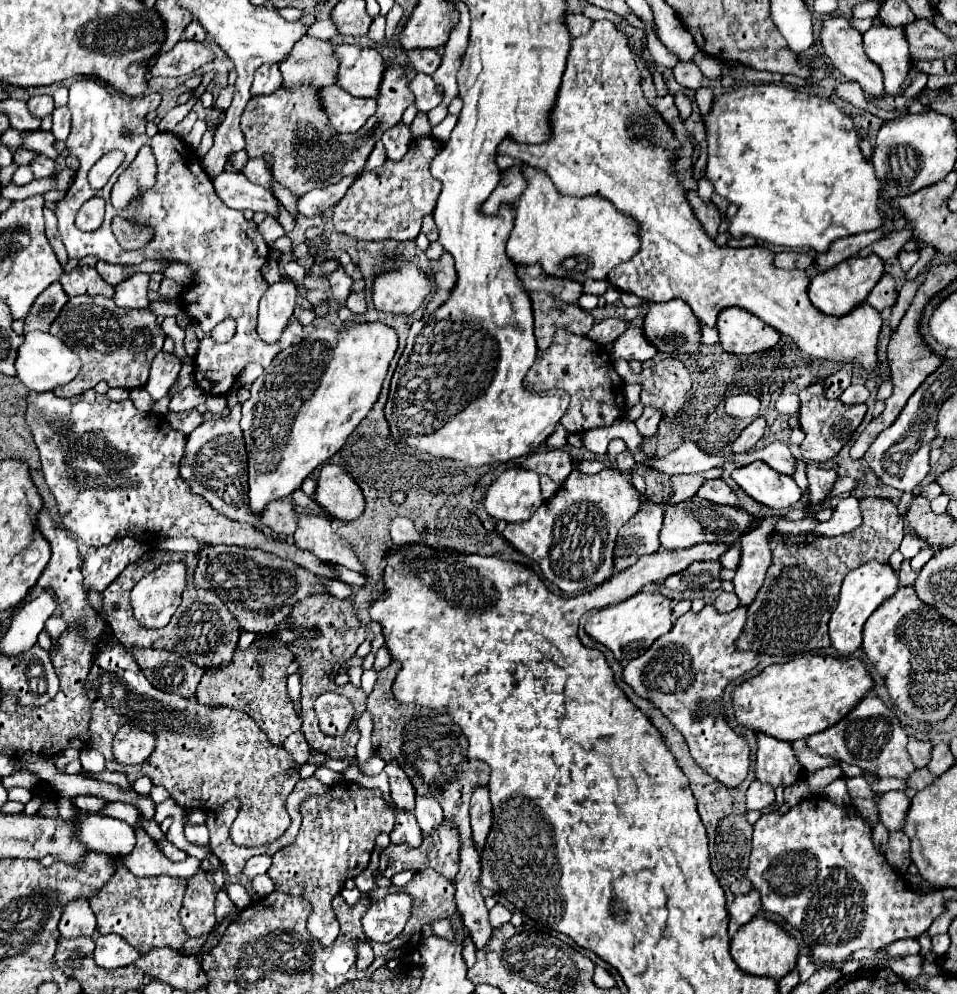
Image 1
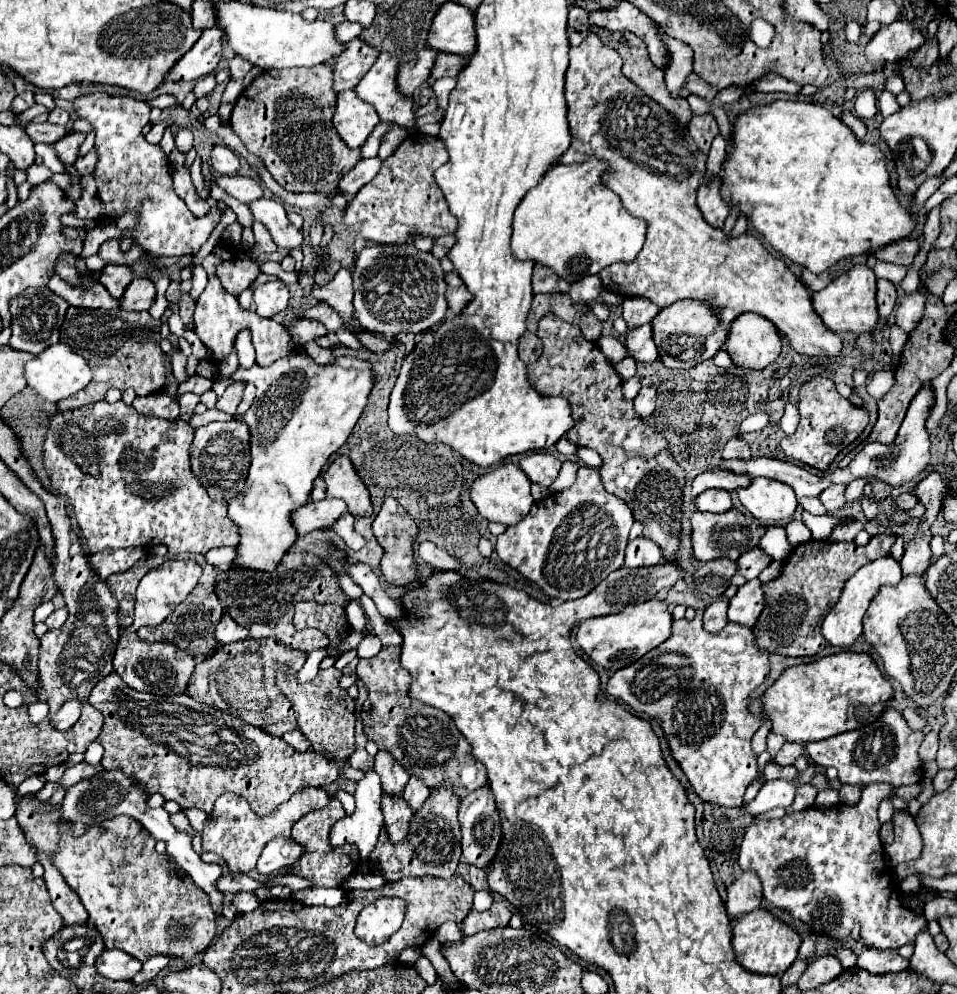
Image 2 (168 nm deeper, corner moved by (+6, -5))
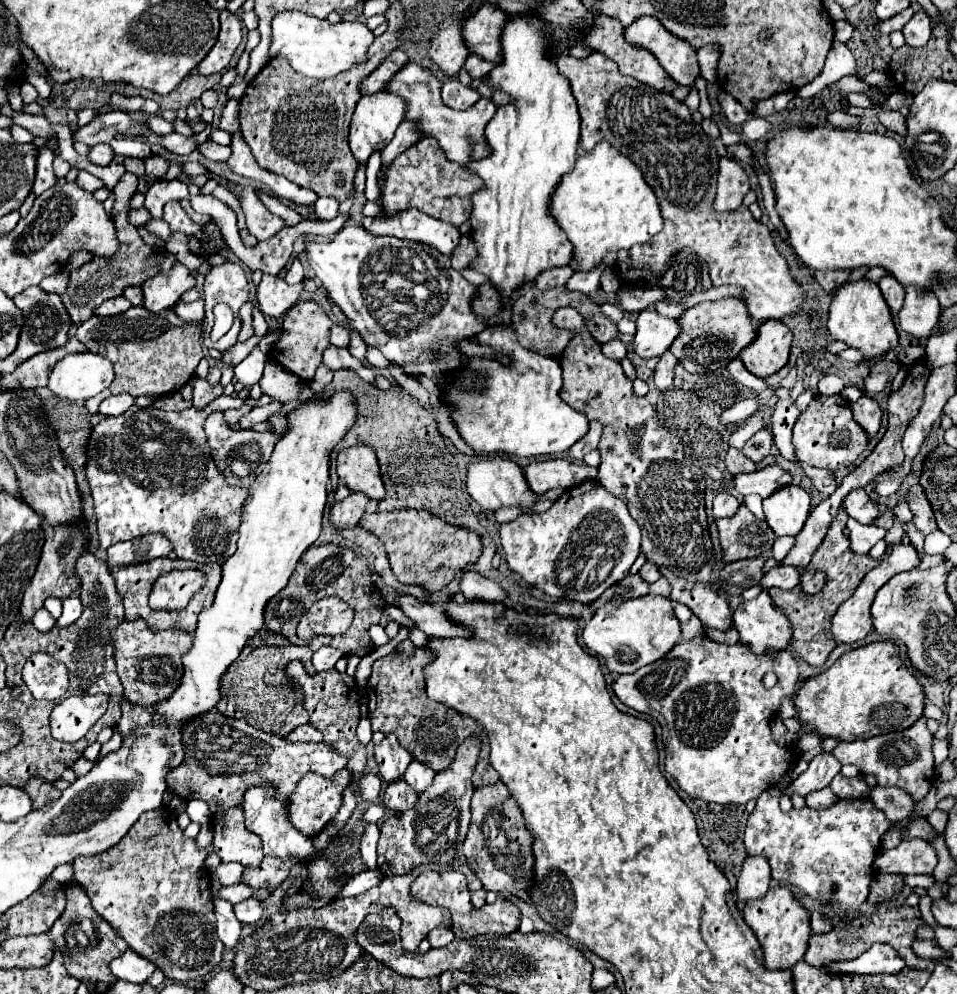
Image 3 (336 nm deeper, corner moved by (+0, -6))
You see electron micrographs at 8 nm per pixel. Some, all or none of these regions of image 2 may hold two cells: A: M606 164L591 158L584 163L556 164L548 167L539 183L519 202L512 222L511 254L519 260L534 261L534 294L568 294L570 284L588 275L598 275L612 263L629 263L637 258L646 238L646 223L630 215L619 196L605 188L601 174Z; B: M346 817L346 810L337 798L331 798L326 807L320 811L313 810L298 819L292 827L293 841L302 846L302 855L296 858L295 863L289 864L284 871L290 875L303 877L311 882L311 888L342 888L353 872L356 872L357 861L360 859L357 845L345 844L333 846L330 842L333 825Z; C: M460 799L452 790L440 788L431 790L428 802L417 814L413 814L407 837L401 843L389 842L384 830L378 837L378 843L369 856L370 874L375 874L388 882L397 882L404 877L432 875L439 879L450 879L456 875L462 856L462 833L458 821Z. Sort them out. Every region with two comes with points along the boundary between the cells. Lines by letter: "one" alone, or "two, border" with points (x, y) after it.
A: two, border (534, 263), (540, 262), (549, 266), (570, 283)
B: one
C: one

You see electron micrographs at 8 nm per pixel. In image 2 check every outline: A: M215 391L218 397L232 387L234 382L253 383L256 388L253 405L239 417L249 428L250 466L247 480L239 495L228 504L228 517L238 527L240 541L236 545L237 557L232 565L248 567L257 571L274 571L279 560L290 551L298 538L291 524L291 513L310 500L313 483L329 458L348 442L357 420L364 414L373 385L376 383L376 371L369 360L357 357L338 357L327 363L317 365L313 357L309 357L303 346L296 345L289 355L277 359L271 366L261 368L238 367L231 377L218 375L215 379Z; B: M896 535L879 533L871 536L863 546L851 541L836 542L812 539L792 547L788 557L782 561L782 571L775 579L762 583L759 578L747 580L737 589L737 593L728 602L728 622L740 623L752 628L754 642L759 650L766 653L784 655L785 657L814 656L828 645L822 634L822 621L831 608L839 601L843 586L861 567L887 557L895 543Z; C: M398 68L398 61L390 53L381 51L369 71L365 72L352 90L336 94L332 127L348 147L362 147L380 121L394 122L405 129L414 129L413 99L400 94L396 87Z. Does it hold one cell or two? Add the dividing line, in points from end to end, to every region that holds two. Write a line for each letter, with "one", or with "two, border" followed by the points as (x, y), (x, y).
A: one
B: two, border (762, 583), (764, 607), (757, 615), (752, 628)
C: two, border (351, 90), (372, 106), (380, 120)

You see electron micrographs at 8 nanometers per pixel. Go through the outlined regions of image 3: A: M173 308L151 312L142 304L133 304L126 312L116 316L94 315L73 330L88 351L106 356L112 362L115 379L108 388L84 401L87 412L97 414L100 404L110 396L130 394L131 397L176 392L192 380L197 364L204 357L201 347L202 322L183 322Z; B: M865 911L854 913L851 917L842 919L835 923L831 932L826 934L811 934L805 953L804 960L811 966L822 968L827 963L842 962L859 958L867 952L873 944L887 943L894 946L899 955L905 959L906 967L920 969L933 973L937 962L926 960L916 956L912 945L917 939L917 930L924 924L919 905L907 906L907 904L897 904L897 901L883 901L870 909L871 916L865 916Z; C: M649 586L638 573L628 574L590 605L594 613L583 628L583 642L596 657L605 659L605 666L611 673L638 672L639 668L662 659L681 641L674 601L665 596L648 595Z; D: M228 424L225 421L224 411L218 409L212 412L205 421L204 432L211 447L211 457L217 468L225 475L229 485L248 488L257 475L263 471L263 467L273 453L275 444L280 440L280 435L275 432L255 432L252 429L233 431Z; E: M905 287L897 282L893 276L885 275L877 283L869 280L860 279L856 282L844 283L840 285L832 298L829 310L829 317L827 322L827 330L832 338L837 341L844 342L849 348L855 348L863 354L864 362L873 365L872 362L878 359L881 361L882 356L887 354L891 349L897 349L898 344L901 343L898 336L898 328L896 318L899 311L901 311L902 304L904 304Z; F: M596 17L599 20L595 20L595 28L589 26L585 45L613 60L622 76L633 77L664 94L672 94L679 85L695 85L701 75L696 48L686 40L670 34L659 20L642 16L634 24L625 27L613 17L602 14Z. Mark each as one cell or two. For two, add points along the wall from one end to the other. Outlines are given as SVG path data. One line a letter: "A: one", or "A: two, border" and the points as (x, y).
A: one
B: one
C: two, border (647, 595), (631, 597), (619, 603), (606, 602), (594, 611)
D: one
E: two, border (876, 283), (888, 310), (895, 318)
F: two, border (625, 27), (623, 31), (625, 38), (631, 43), (650, 51), (662, 68), (680, 84)

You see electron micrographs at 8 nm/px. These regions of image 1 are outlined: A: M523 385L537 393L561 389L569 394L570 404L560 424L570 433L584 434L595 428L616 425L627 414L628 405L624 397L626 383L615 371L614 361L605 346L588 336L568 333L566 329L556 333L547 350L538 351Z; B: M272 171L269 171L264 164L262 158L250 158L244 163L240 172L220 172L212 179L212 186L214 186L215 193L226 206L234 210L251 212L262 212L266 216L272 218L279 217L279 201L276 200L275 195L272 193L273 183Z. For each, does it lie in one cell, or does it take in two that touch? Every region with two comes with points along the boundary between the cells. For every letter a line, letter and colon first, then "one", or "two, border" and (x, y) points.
A: one
B: two, border (239, 172), (243, 173), (254, 183), (271, 191)

